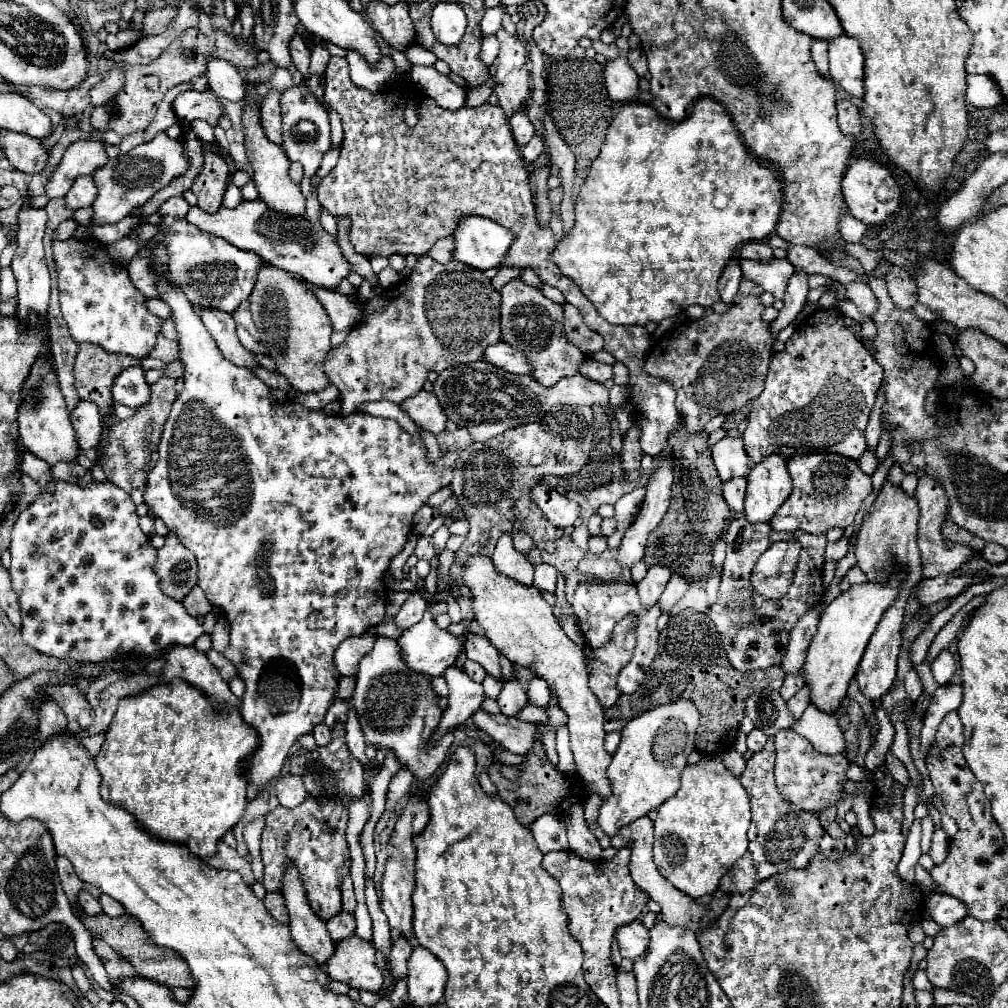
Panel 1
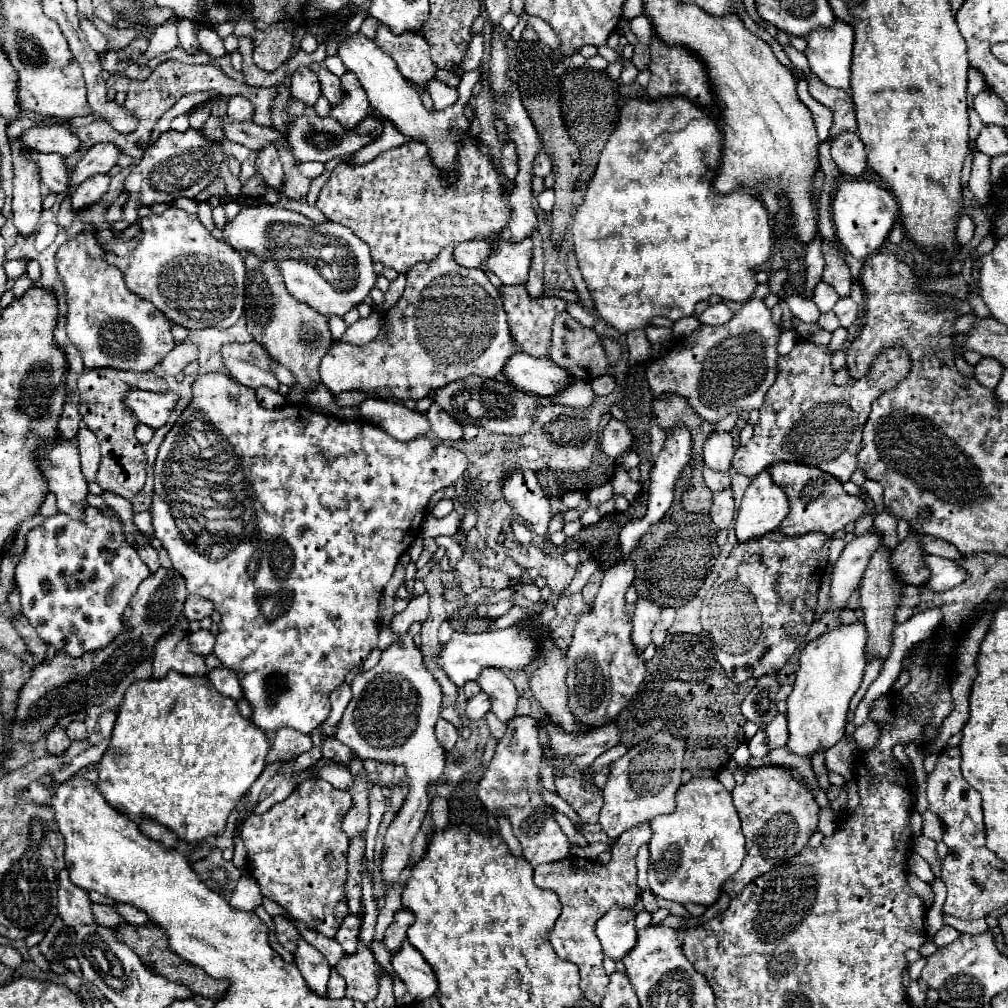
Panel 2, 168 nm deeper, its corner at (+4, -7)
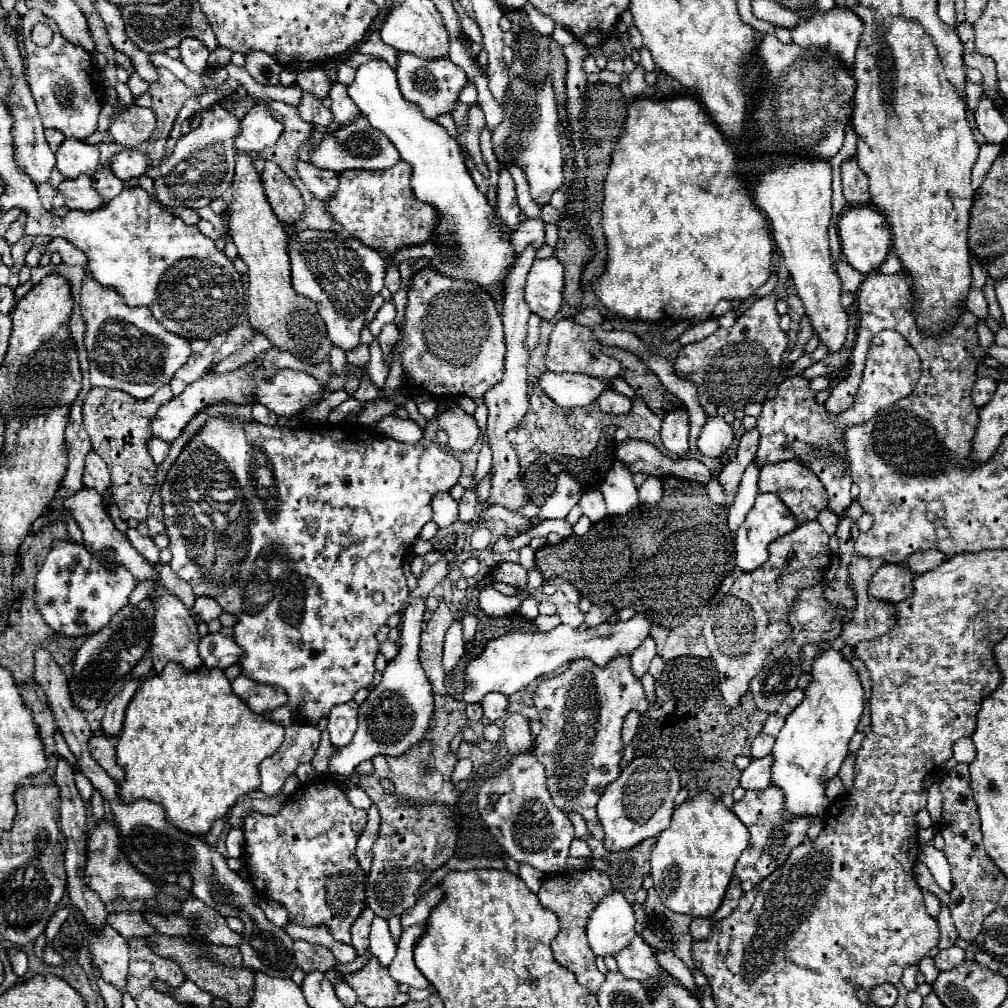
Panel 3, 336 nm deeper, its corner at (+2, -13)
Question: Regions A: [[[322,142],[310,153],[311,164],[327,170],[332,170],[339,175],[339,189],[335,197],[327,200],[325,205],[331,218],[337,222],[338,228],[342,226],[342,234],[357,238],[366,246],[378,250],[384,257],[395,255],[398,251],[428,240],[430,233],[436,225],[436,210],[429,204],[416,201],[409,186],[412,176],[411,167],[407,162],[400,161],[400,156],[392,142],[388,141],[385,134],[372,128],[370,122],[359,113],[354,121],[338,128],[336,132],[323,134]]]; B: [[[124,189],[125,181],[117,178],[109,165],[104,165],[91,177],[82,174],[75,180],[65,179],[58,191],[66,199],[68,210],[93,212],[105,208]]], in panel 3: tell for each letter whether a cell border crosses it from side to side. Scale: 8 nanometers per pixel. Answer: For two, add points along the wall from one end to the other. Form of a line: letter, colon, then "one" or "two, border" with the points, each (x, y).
A: two, border (399, 161), (383, 169), (346, 169), (339, 175)
B: two, border (91, 177), (94, 188), (108, 200)

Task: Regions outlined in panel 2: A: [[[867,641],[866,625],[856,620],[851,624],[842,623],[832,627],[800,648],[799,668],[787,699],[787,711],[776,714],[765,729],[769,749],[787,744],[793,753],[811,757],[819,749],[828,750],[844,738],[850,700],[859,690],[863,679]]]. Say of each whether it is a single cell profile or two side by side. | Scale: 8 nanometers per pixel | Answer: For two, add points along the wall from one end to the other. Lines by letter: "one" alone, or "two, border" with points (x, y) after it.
A: two, border (786, 713), (787, 728), (787, 743)

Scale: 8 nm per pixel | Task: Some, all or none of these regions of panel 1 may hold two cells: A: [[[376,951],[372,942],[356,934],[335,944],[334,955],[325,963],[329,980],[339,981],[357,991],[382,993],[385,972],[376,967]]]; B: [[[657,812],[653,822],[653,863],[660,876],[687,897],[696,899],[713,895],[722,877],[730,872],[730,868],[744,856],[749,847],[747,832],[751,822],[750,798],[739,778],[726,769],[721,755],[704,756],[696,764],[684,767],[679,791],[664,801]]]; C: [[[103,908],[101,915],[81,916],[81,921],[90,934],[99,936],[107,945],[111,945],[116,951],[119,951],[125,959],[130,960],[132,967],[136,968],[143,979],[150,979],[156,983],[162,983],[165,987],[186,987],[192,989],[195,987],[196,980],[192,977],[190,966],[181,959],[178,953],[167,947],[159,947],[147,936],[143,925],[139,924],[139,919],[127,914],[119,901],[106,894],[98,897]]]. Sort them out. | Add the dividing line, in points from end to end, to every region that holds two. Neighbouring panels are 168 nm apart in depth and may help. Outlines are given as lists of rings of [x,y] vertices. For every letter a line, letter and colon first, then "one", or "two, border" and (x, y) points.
A: one
B: one
C: two, border (103, 911), (109, 916), (127, 914)

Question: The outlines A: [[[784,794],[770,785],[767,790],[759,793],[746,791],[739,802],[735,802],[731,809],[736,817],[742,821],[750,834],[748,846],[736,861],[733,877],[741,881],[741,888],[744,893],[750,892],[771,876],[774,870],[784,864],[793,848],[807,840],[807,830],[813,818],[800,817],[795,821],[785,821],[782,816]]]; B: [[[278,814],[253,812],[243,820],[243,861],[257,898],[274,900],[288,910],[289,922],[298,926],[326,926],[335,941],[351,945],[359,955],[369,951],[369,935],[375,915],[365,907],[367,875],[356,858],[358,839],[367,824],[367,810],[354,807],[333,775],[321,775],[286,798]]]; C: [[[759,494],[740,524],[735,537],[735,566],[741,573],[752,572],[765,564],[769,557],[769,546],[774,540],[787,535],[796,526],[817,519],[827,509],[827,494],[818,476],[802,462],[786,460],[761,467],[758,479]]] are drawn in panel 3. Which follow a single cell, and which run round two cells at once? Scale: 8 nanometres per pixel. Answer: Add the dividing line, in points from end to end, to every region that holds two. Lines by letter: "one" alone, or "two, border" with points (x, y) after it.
A: one
B: two, border (365, 907), (350, 928), (351, 944)
C: two, border (760, 492), (774, 492), (798, 524)

